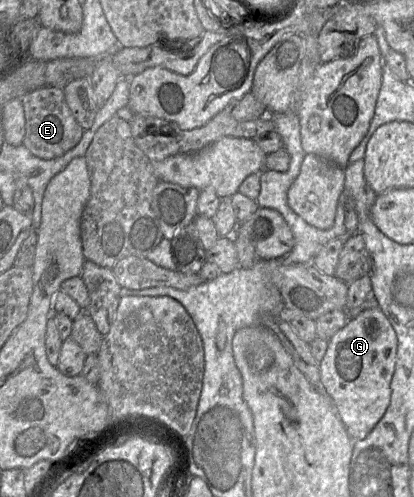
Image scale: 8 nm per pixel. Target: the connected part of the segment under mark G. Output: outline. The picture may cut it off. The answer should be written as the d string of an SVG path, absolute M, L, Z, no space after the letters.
M378 307L350 318L346 326L328 342L327 352L319 364L321 380L348 435L355 442L370 433L390 404L390 384L397 359L397 335Z

